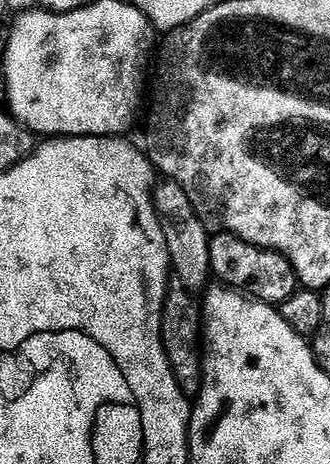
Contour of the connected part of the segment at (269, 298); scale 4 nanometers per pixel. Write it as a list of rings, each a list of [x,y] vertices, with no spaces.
[[[230,233],[211,235],[209,261],[212,276],[222,286],[238,291],[240,295],[248,299],[258,299],[261,303],[280,305],[295,294],[300,286],[293,265],[284,255],[247,243],[241,237]]]

